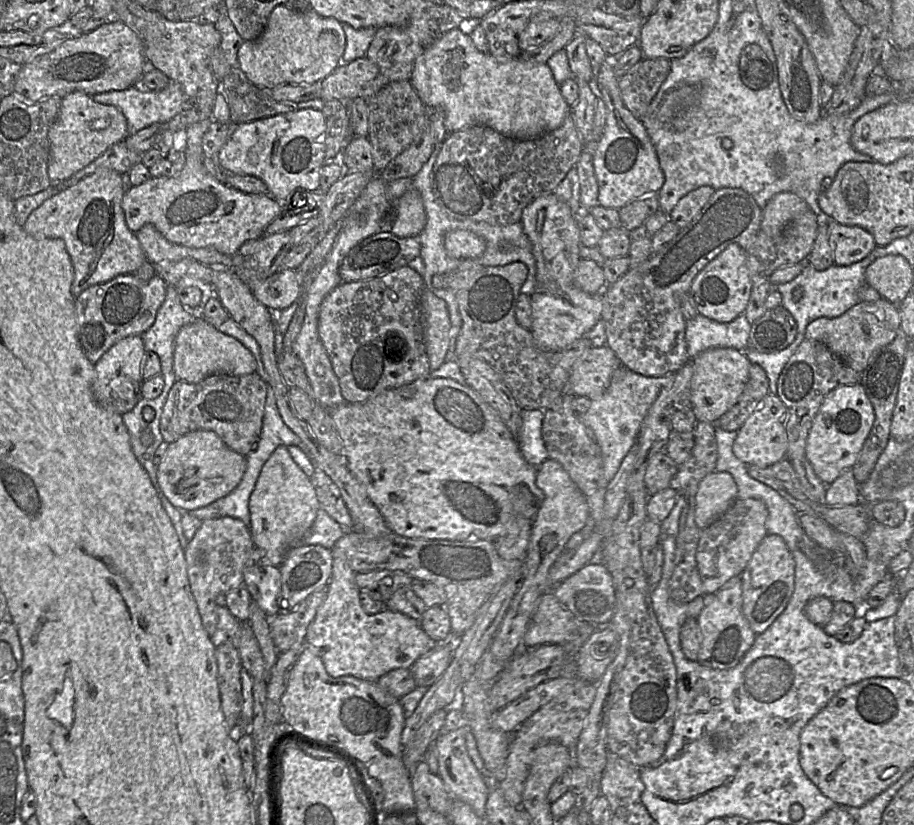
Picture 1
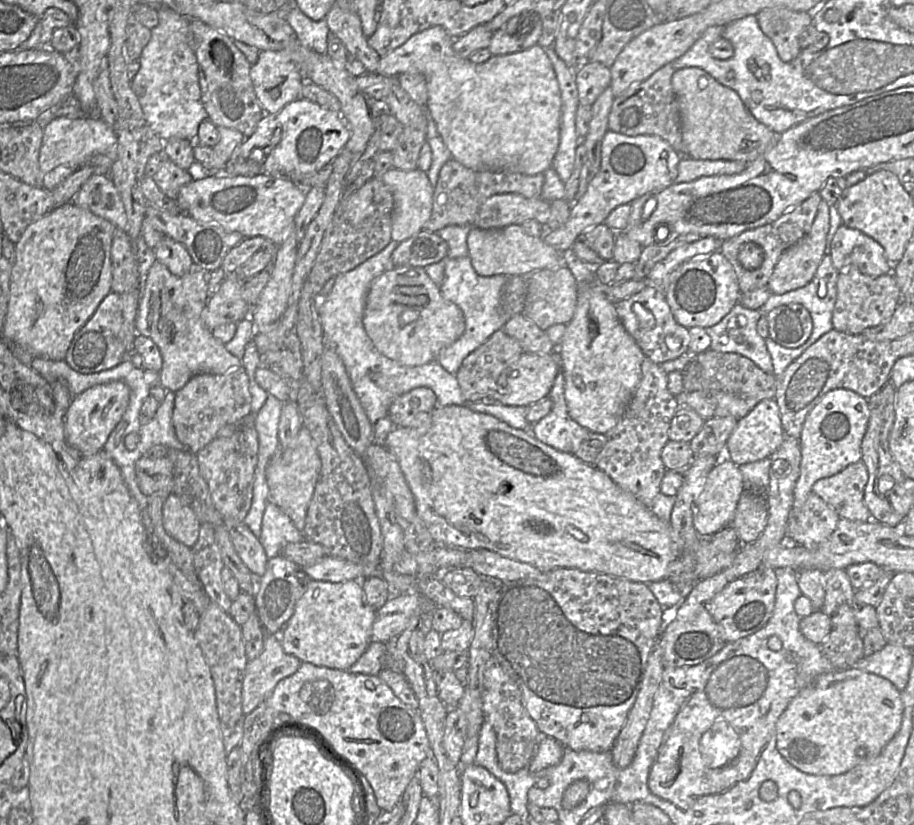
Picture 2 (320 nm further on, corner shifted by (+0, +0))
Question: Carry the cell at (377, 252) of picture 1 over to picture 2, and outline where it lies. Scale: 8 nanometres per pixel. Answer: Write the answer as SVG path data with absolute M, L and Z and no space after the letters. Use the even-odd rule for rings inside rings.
M422 229L400 242L391 258L395 267L404 265L425 267L448 258L447 255L447 242L436 232Z

